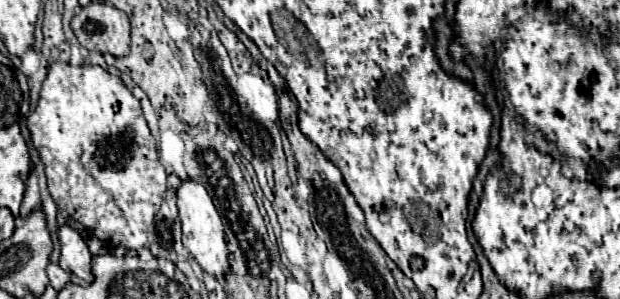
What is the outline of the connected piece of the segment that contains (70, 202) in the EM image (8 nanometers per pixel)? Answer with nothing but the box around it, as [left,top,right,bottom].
[27,63,165,253]

